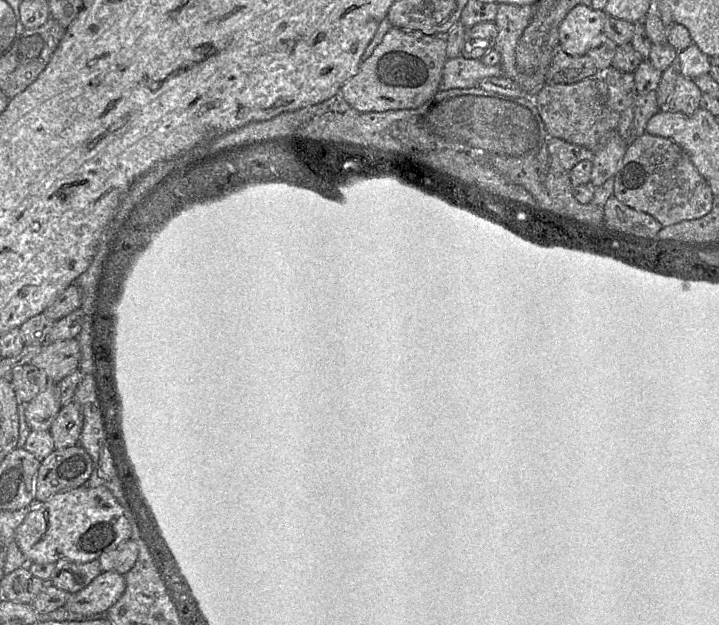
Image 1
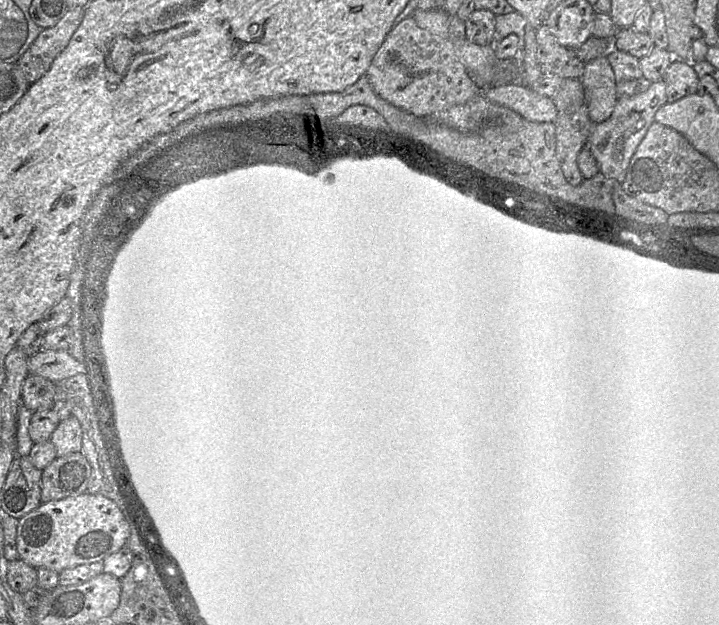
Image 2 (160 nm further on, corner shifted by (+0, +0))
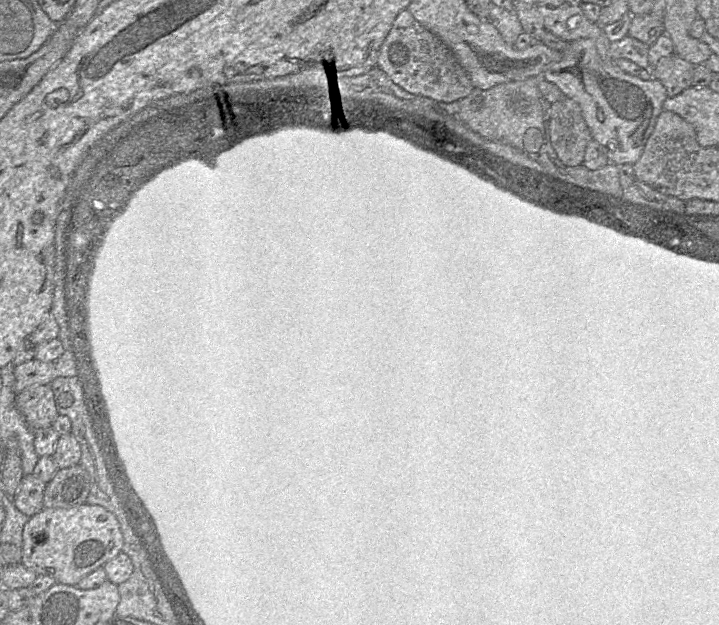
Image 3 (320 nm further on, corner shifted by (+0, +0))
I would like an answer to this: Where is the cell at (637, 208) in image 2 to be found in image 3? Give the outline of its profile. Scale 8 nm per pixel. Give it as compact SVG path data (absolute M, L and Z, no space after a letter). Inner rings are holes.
M630 163L619 165L622 197L656 208L684 212L686 200L660 192L637 179L634 166Z

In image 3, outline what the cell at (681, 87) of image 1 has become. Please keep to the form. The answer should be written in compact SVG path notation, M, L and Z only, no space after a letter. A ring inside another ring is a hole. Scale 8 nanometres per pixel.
M673 53L652 68L652 76L662 83L667 96L673 97L692 86L693 68L693 64Z

